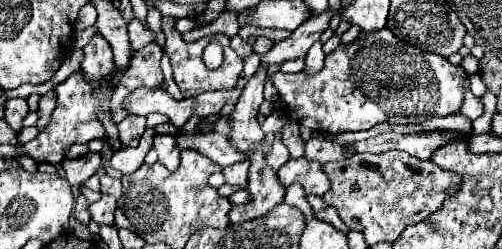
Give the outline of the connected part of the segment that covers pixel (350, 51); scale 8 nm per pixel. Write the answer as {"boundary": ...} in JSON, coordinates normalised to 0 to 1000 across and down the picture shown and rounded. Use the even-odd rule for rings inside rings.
{"boundary":[[[777,116],[713,141],[701,173],[677,173],[649,221],[645,269],[629,301],[610,293],[546,293],[542,333],[566,406],[570,462],[582,486],[625,470],[657,542],[689,526],[729,526],[753,494],[841,494],[857,470],[888,470],[916,446],[924,365],[936,349],[932,301],[916,261],[900,261],[888,229],[845,213],[813,173],[801,173]]]}

